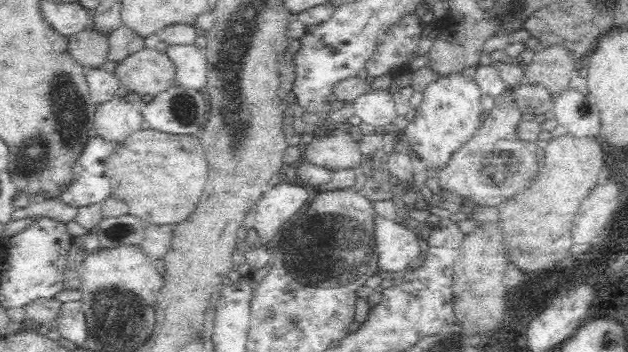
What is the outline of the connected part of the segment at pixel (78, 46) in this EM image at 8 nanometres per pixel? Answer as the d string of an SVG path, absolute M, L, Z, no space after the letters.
M94 26L68 35L68 40L68 50L83 66L99 68L109 60L108 36L97 31Z

